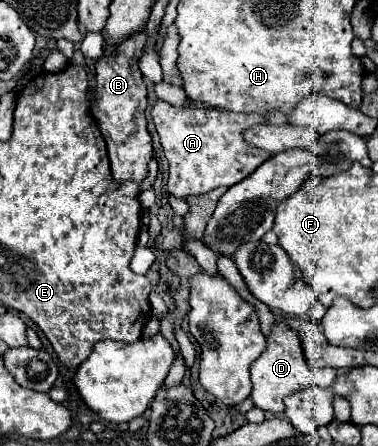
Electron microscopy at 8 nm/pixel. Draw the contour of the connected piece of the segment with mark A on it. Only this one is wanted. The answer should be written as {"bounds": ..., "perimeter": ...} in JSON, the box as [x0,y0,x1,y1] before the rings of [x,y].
{"bounds":[151,100,271,200],"perimeter":[[[159,100],[151,110],[151,120],[157,126],[165,158],[169,160],[167,190],[171,196],[181,200],[187,196],[207,194],[219,186],[235,186],[271,156],[261,148],[249,146],[241,138],[241,132],[247,130],[249,124],[265,122],[265,118],[259,114],[235,114],[217,108],[197,110],[185,106],[169,106],[167,102]]]}

